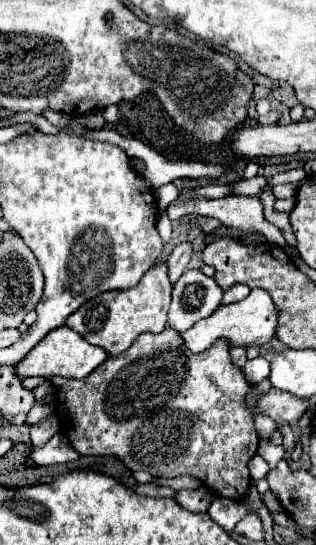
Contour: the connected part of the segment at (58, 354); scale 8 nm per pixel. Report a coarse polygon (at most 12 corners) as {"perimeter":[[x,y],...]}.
{"perimeter":[[69,326],[49,332],[17,366],[21,378],[85,378],[107,352]]}

